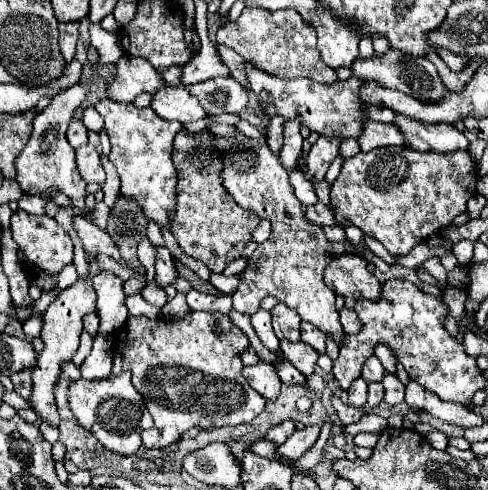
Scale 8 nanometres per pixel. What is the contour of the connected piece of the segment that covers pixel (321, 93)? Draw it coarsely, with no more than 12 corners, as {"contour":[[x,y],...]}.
{"contour":[[245,62],[267,114],[325,138],[357,138],[359,78],[281,80]]}

